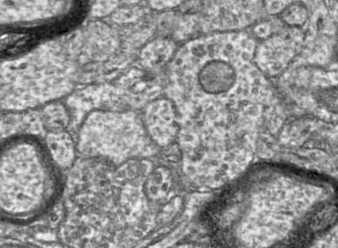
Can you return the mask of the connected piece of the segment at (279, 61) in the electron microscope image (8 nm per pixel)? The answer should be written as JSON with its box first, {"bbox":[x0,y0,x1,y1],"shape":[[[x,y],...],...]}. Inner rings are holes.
{"bbox":[255,26,304,80],"shape":[[[285,26],[280,32],[259,41],[255,52],[257,67],[275,80],[302,51],[304,38],[304,28]]]}

